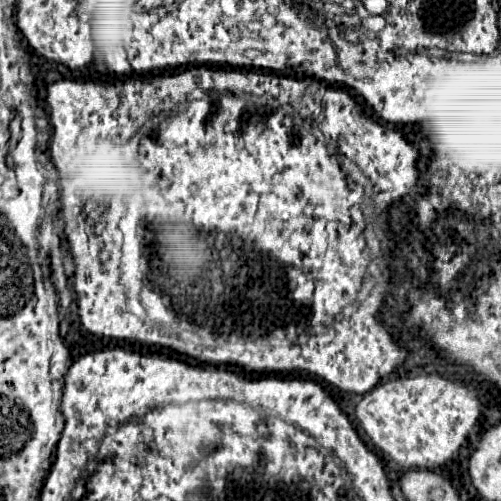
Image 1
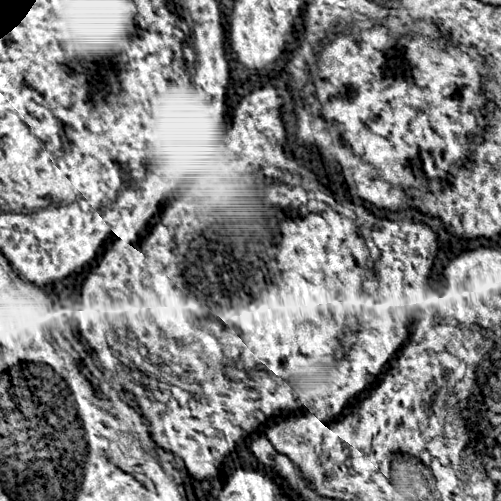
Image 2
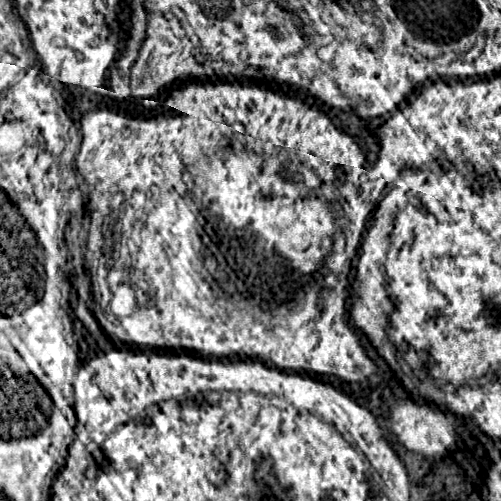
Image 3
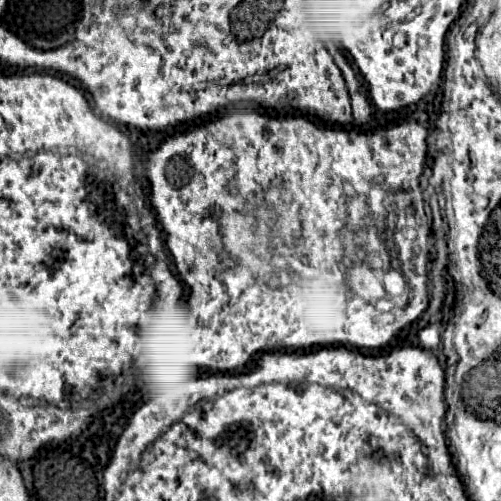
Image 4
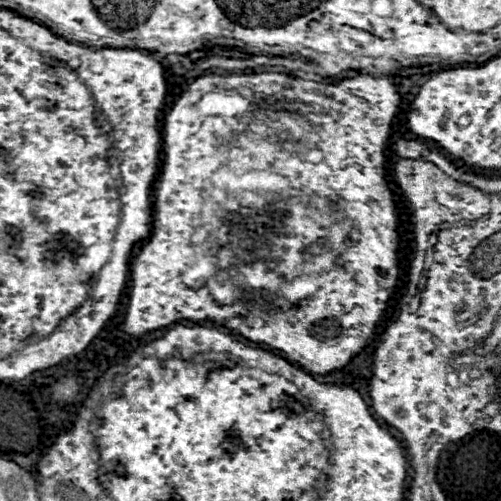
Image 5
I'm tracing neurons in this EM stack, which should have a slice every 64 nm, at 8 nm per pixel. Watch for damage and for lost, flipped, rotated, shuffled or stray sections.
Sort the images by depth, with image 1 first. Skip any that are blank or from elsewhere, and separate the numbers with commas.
1, 2, 3, 5, 4

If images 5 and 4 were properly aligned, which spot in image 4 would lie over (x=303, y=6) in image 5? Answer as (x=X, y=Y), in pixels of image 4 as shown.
(x=497, y=216)

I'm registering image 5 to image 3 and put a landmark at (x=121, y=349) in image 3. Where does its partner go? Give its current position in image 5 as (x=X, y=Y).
(x=167, y=100)

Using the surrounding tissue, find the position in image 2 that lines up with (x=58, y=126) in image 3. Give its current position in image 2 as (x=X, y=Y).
(x=171, y=480)

